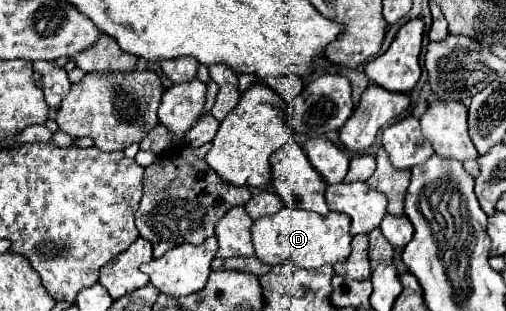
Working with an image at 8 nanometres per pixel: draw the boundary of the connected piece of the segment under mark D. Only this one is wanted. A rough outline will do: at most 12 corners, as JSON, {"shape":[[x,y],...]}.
{"shape":[[283,207],[253,223],[267,265],[335,265],[351,219]]}

